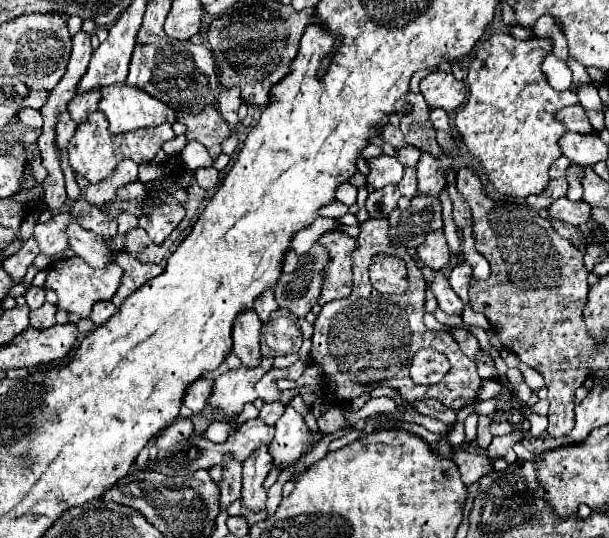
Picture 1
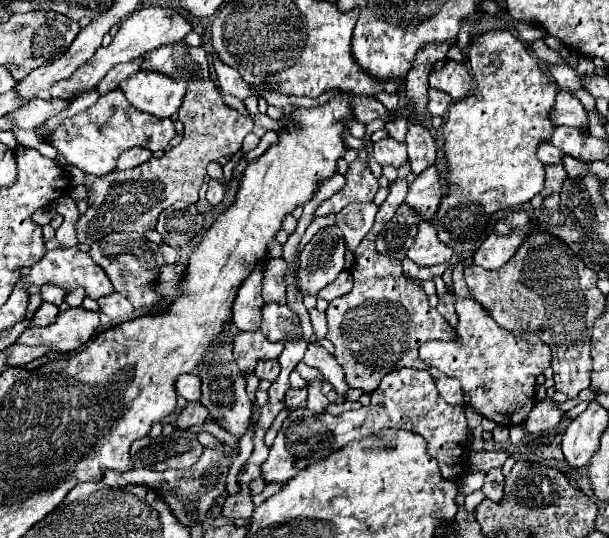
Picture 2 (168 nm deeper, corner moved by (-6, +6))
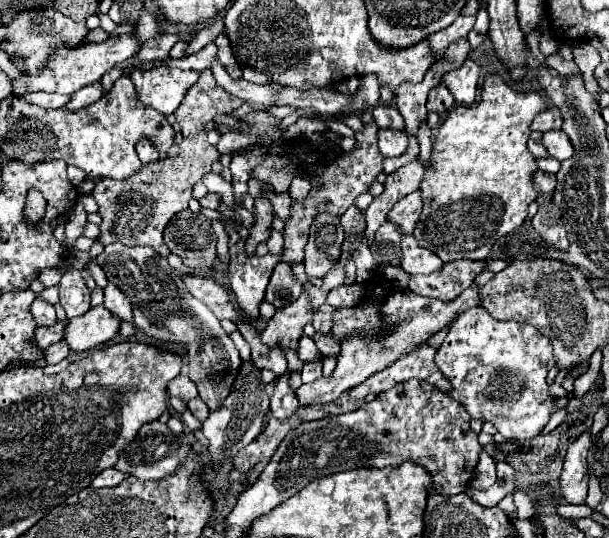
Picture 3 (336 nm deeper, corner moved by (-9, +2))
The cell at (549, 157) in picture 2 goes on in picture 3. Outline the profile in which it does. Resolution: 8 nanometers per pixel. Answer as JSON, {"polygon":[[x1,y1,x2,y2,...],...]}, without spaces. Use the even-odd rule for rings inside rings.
{"polygon":[[533,132,531,138,529,138,529,150,531,150,531,154,535,158,547,158,549,156,545,146,543,146,543,142,541,142,541,136,543,136,541,132]]}

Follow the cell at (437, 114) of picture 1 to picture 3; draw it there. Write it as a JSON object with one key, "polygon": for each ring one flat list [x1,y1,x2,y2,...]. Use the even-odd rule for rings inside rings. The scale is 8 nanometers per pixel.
{"polygon":[[435,86,431,92,429,92,429,100,427,100,427,110,429,112,435,112,439,116,447,114,451,108,453,108,455,100,453,100,453,94,443,86]]}

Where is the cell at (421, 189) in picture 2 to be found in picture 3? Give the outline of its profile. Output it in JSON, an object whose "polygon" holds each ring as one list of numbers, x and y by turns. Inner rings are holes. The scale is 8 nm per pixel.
{"polygon":[[415,190,411,192,409,196,401,198,393,210,389,212,389,220,391,222,397,222,397,226,403,230,403,234,411,234,417,226,417,220,419,220,419,214,421,214,421,208,423,208,423,200,421,200,421,190]]}

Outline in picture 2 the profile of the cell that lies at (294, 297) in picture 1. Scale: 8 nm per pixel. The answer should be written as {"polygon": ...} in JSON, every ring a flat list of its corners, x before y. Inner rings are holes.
{"polygon":[[338,226,322,228,302,250,298,284,302,294,318,294,344,268,344,236]]}

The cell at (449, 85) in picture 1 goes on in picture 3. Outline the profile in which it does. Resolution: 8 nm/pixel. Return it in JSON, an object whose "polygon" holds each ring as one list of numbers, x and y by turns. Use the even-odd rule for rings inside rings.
{"polygon":[[467,58,459,70,445,74,441,82,455,96,457,104,473,104,477,94,477,80,479,80,479,66]]}

